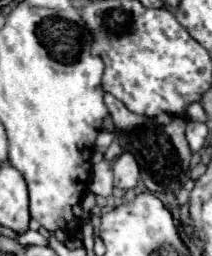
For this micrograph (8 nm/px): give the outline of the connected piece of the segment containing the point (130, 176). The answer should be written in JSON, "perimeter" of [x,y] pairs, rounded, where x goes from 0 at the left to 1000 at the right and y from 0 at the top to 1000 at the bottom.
{"perimeter":[[[575,598],[566,613],[547,613],[547,629],[528,637],[528,676],[538,676],[538,723],[566,738],[642,730],[660,684],[651,637],[613,598]]]}

